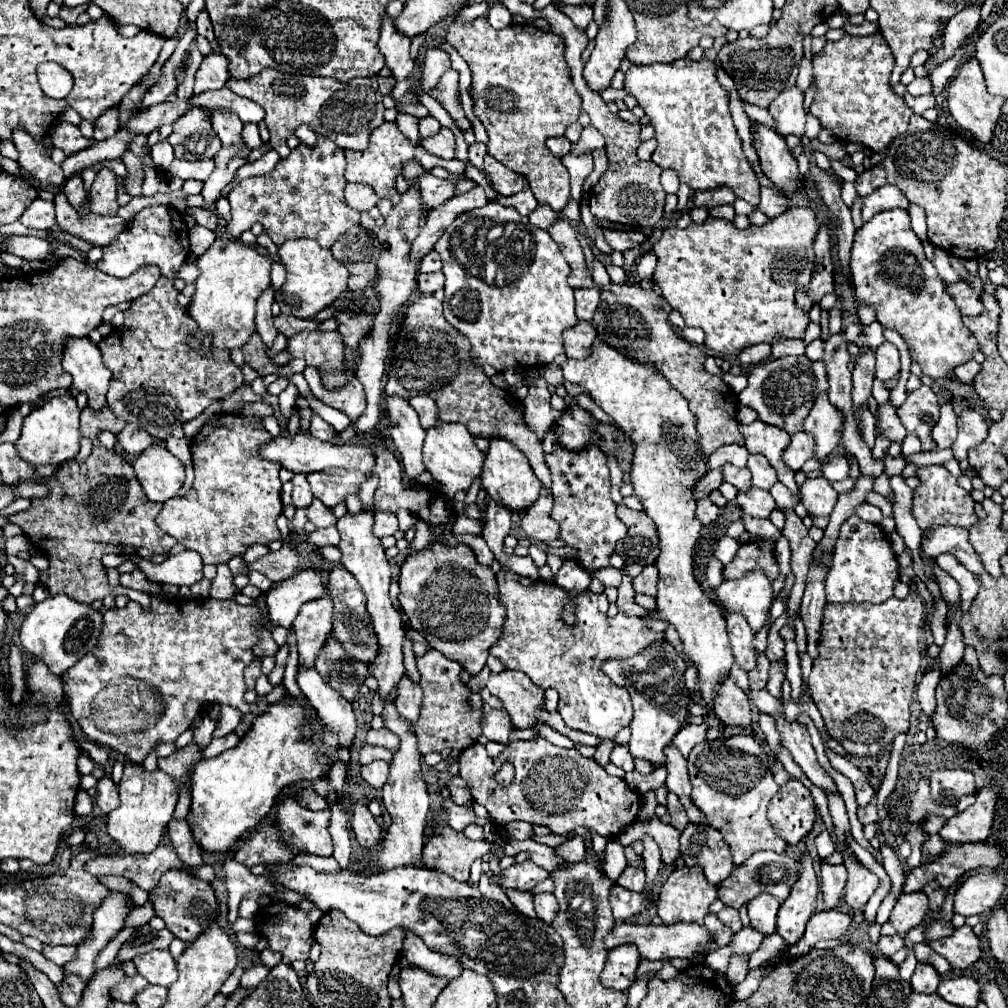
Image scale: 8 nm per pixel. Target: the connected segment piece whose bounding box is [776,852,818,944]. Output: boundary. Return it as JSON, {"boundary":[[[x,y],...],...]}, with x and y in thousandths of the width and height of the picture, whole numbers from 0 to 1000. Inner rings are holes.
{"boundary":[[[796,845],[792,855],[794,855],[792,873],[786,879],[784,889],[774,899],[772,917],[770,917],[770,925],[780,933],[780,937],[790,937],[794,933],[794,929],[798,927],[800,915],[810,903],[812,873],[810,873],[806,849],[802,845]]]}

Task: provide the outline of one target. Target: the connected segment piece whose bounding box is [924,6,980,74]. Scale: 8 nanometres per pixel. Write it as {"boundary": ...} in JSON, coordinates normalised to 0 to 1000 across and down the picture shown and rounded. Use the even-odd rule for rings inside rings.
{"boundary":[[[972,6],[956,8],[956,12],[950,12],[948,16],[944,16],[935,34],[935,40],[937,40],[935,48],[929,54],[925,54],[921,58],[921,62],[917,63],[919,73],[923,73],[929,65],[933,65],[940,58],[944,58],[948,54],[948,50],[954,46],[954,42],[968,32],[970,24],[972,24]]]}

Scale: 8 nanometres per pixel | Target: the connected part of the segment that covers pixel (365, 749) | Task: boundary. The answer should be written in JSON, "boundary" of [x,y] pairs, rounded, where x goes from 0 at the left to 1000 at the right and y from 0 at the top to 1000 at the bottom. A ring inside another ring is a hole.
{"boundary":[[[367,738],[359,740],[359,744],[357,744],[357,758],[365,758],[369,754],[383,754],[383,756],[387,756],[389,754],[389,746],[385,746],[383,742],[377,742],[377,740],[367,740]]]}

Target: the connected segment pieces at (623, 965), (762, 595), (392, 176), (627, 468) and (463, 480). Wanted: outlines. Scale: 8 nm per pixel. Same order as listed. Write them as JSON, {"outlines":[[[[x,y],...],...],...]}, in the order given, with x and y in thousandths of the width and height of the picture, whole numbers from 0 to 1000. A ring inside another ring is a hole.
{"outlines":[[[[615,938],[603,944],[601,958],[595,966],[595,974],[607,982],[619,984],[627,972],[631,972],[631,962],[635,956],[635,946],[631,944],[631,938]]],[[[754,565],[734,575],[716,577],[708,585],[708,589],[712,599],[716,599],[720,607],[736,609],[748,627],[752,627],[758,621],[768,591],[764,575]]],[[[381,121],[377,127],[373,127],[367,135],[367,145],[363,149],[343,149],[343,179],[345,181],[359,181],[371,187],[371,190],[375,192],[375,196],[385,196],[389,198],[389,202],[397,200],[397,190],[393,187],[393,175],[399,171],[401,161],[407,157],[413,157],[423,169],[429,169],[431,165],[438,165],[448,173],[460,173],[462,171],[462,161],[448,157],[448,159],[440,159],[437,155],[427,153],[422,147],[411,145],[393,125],[393,121]]],[[[563,403],[548,421],[548,431],[552,433],[552,438],[562,444],[563,448],[577,448],[581,442],[591,440],[601,452],[609,452],[613,456],[613,462],[619,470],[627,468],[627,450],[629,450],[629,440],[627,437],[609,421],[599,421],[593,419],[585,409],[577,407],[575,403]]],[[[437,421],[431,425],[423,427],[423,437],[421,437],[421,462],[423,466],[431,472],[435,480],[438,480],[438,488],[444,494],[450,494],[454,486],[464,486],[468,476],[476,472],[480,450],[472,444],[468,431],[460,421]]]]}

